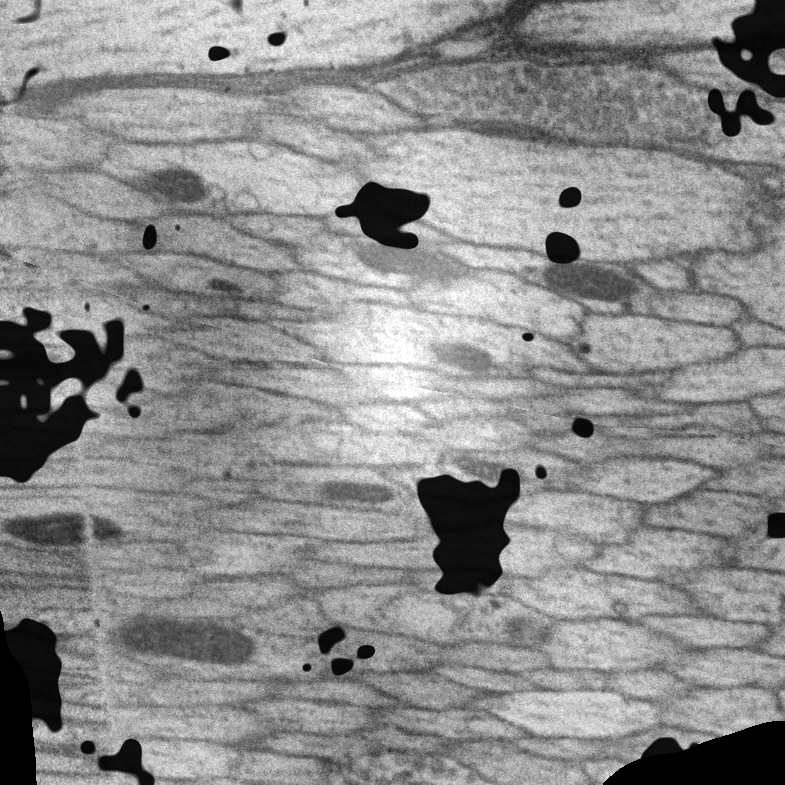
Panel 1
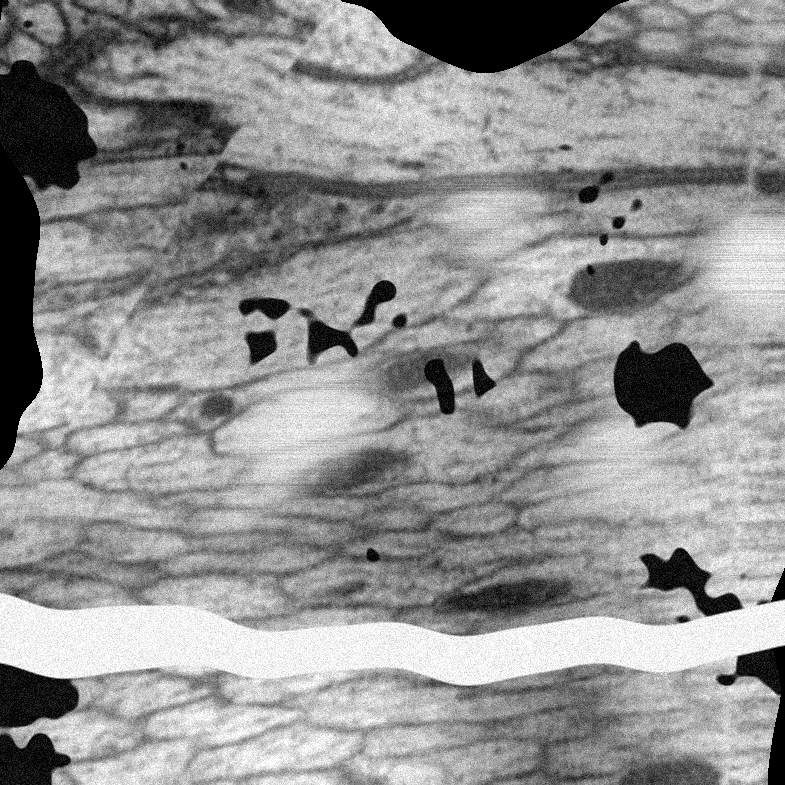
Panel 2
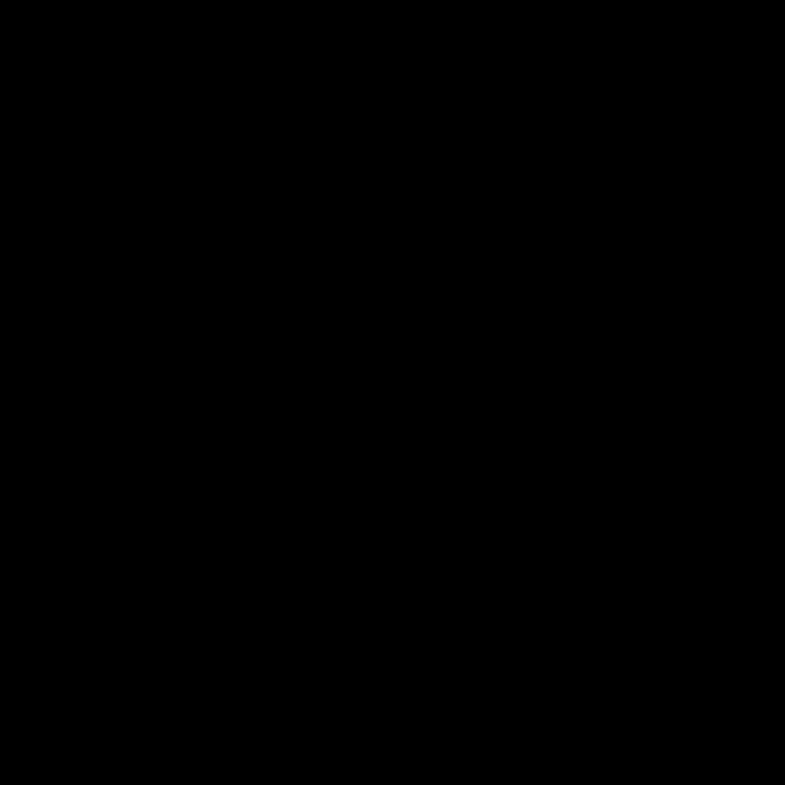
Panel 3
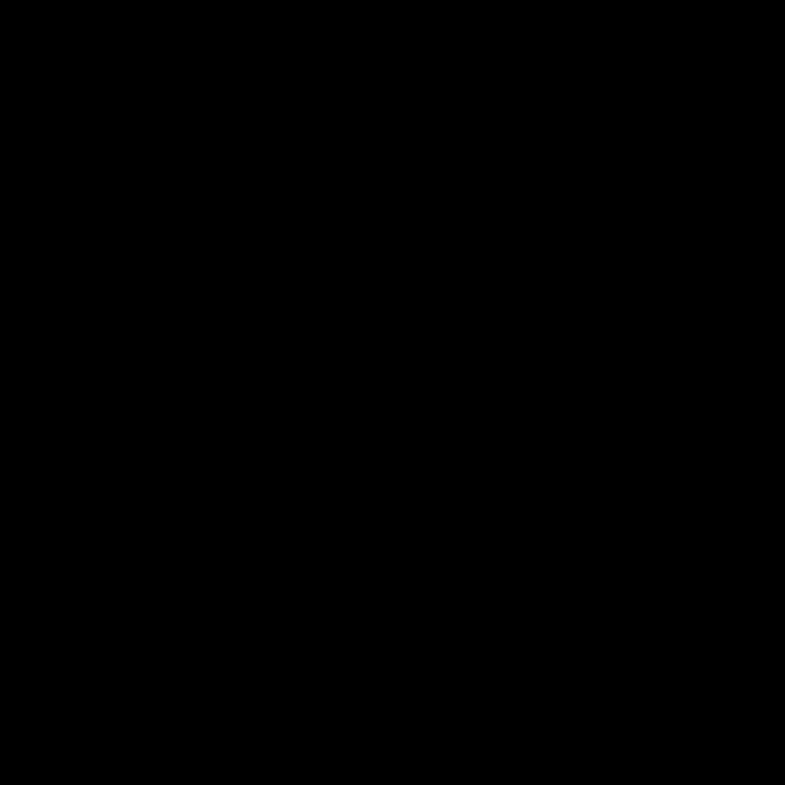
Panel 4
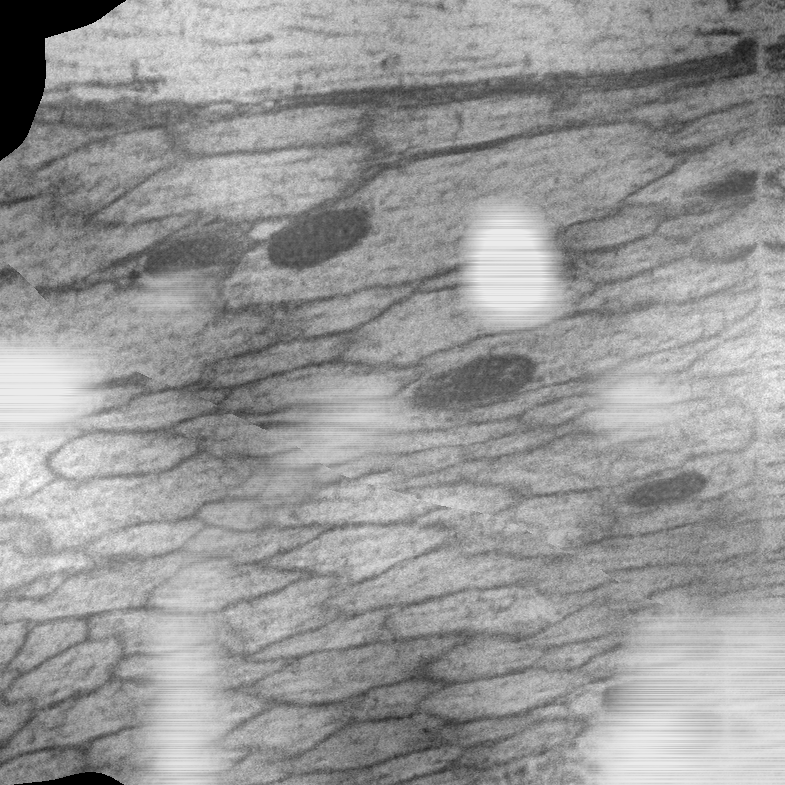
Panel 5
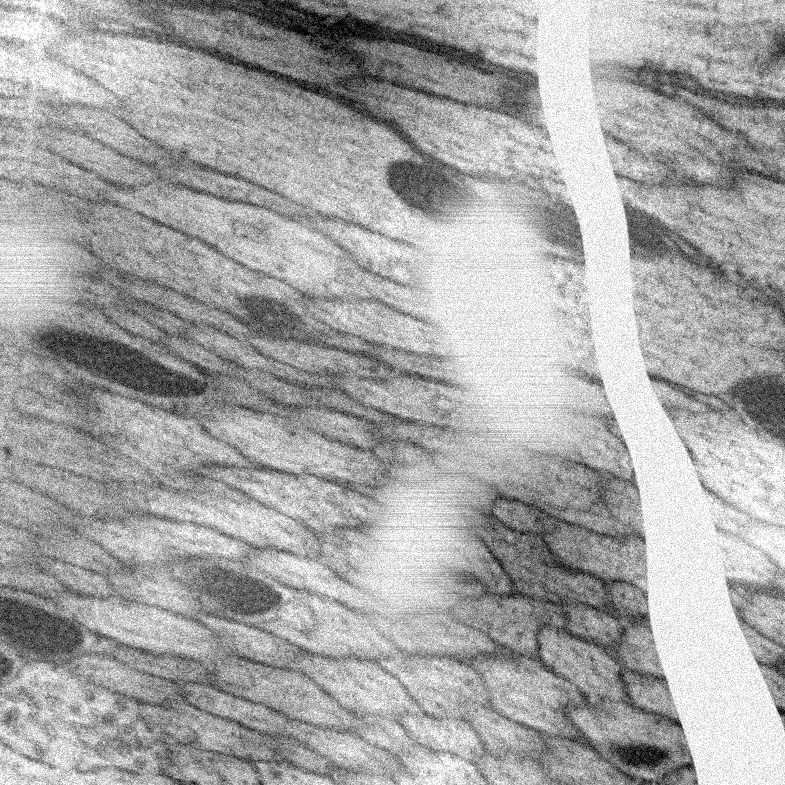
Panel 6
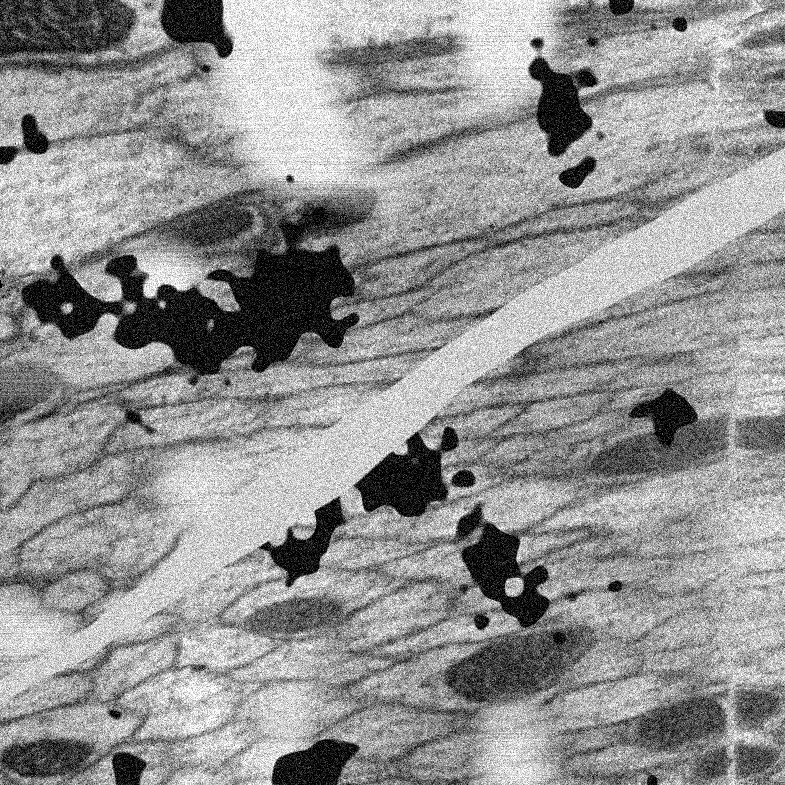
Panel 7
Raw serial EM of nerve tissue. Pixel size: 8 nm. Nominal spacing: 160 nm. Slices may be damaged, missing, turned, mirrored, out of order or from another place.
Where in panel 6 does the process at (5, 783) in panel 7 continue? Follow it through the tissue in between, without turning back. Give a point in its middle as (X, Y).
(687, 784)

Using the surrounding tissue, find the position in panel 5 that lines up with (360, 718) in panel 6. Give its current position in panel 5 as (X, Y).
(332, 746)

